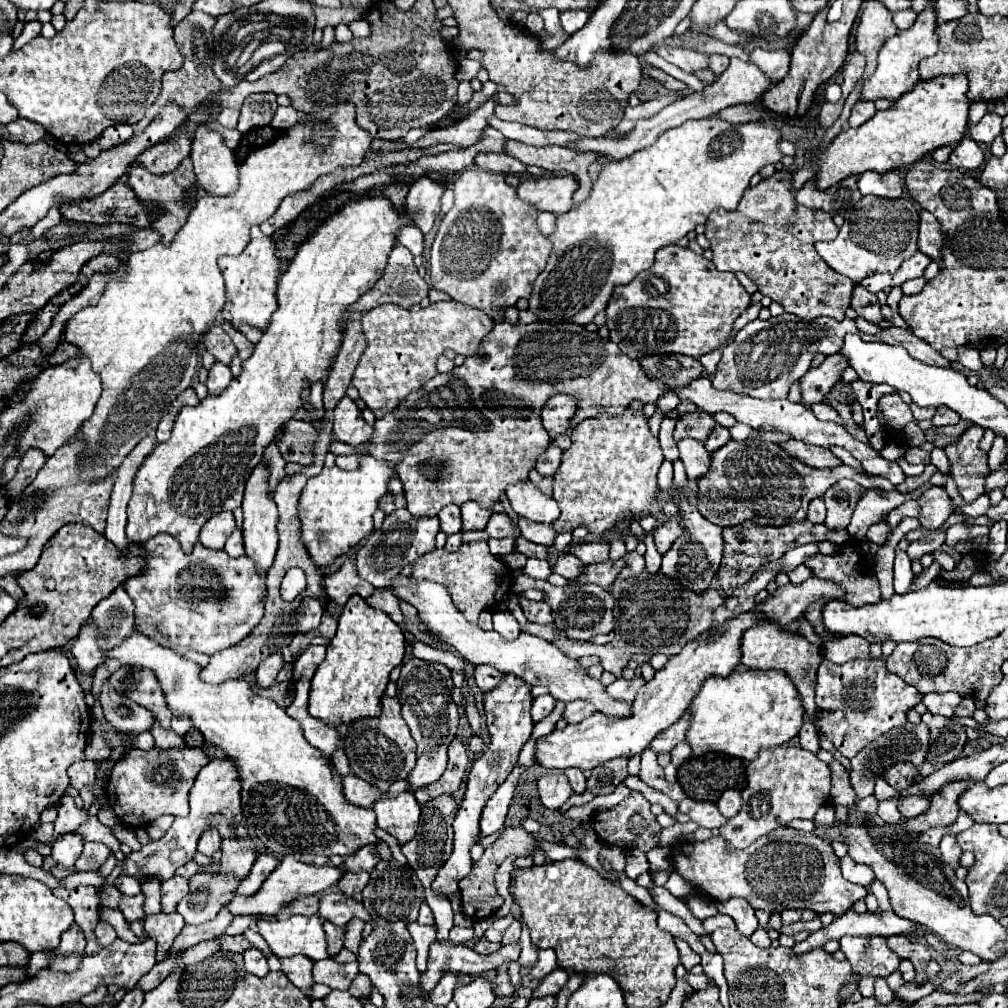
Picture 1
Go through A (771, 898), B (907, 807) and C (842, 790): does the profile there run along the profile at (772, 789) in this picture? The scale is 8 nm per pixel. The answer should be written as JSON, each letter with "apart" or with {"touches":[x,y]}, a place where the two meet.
{"A":{"touches":[747,845]},"B":"apart","C":{"touches":[830,782]}}

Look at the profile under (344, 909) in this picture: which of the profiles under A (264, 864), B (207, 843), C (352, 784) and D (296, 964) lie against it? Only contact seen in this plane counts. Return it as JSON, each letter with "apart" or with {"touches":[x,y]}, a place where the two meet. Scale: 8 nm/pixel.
{"A":"apart","B":"apart","C":"apart","D":"apart"}

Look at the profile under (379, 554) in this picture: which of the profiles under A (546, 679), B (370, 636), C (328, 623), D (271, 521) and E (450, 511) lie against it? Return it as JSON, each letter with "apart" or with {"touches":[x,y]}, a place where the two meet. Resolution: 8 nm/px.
{"A":{"touches":[392,584]},"B":"apart","C":"apart","D":"apart","E":{"touches":[439,522]}}

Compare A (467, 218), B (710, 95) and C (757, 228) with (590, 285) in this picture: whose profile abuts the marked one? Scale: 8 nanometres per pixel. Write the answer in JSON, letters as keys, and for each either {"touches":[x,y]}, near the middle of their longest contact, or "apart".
{"A":{"touches":[545,265]},"B":{"touches":[660,134]},"C":{"touches":[726,209]}}

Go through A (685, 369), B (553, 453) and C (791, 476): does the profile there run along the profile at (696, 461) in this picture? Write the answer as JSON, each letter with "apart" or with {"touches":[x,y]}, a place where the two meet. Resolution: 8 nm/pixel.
{"A":"apart","B":"apart","C":{"touches":[708,466]}}

